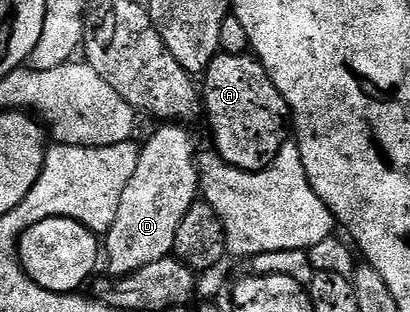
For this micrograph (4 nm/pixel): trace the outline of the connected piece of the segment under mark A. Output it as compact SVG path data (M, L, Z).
M218 53L204 71L203 111L209 114L213 143L218 155L235 169L262 171L275 161L279 149L287 142L291 131L289 106L275 89L263 65L252 54L226 55Z

